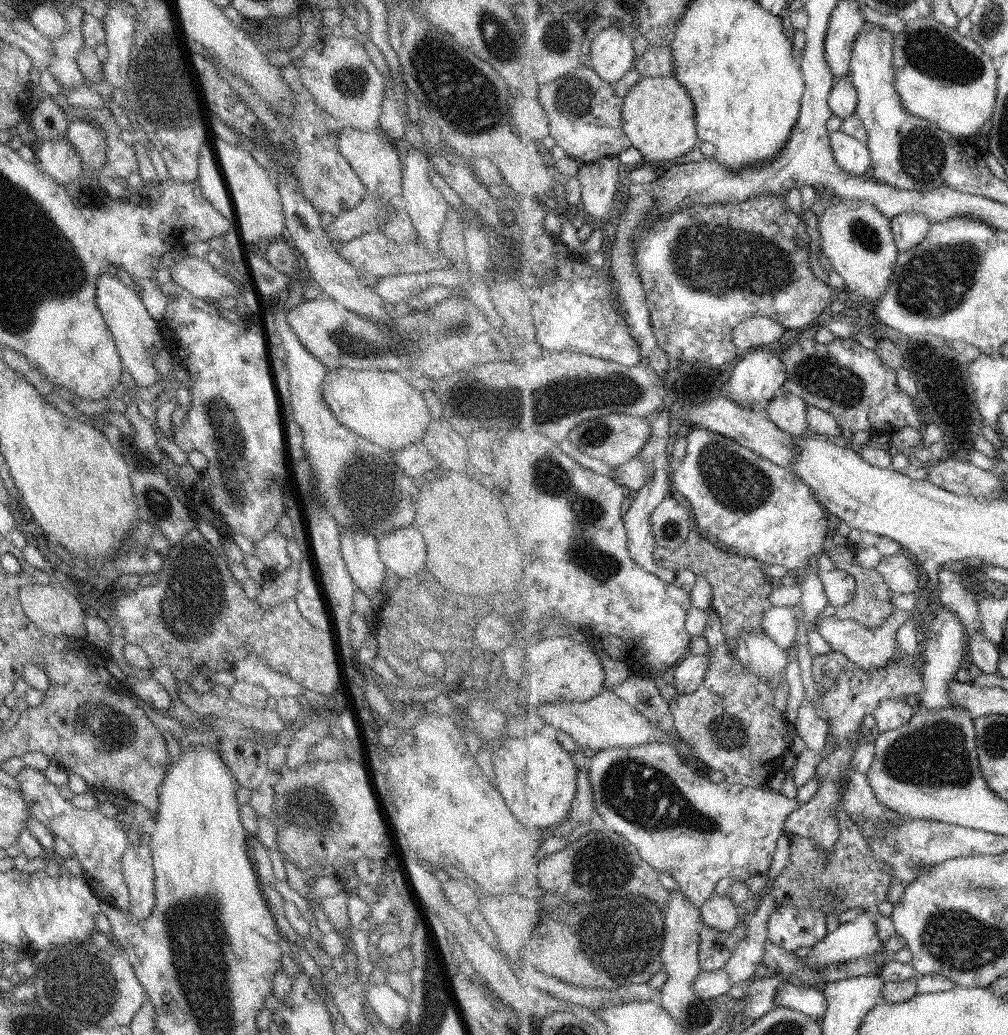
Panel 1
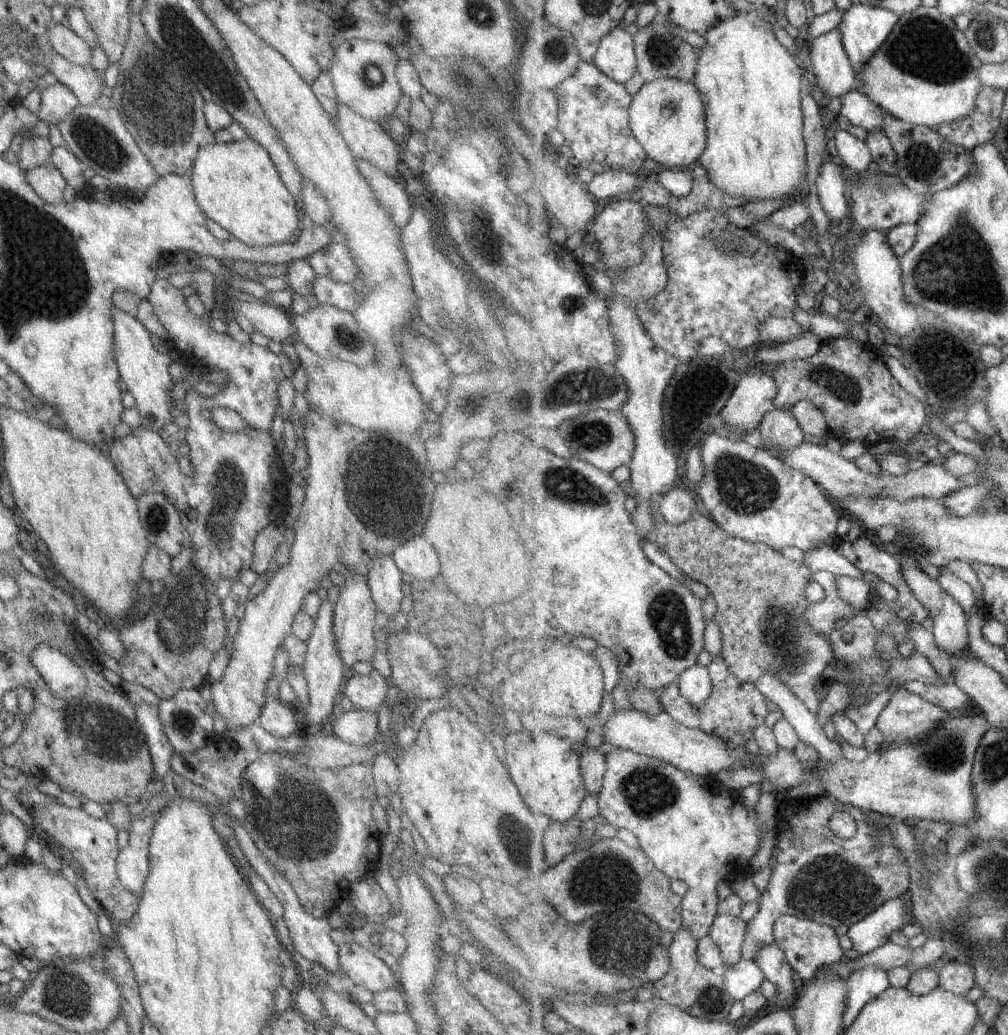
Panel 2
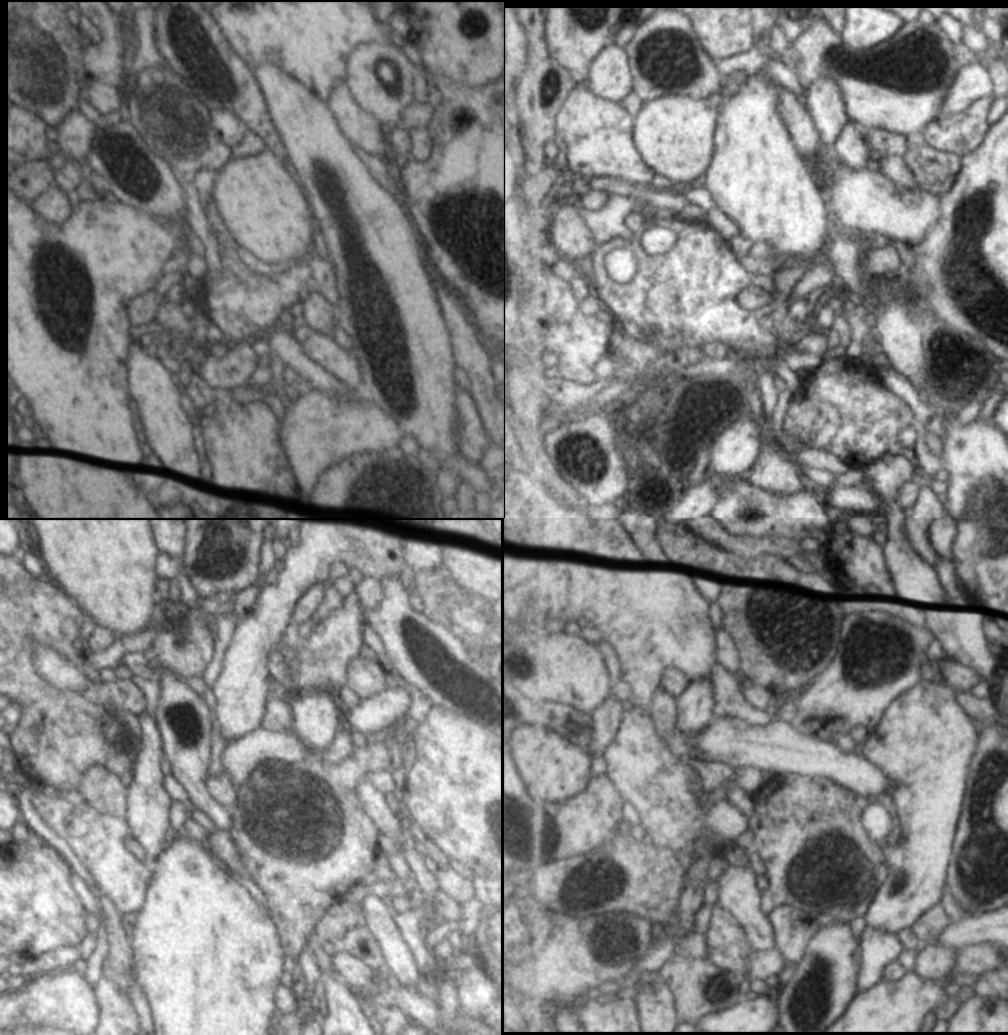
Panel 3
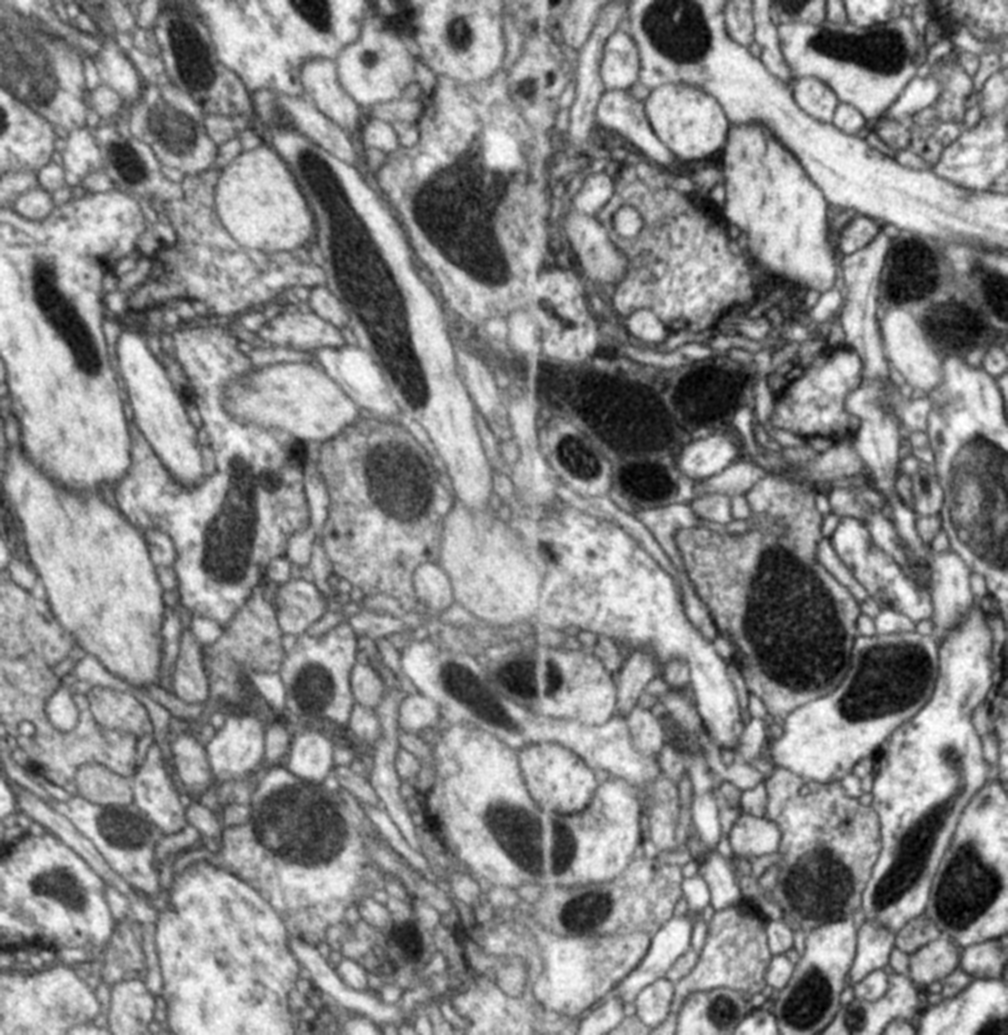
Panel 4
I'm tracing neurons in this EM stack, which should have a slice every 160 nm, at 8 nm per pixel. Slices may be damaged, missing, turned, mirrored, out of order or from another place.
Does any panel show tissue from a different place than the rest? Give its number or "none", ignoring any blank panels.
none

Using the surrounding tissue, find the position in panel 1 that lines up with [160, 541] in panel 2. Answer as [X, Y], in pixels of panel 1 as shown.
[170, 538]

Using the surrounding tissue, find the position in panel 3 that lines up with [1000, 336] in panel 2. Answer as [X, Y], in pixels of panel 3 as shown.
[1000, 351]

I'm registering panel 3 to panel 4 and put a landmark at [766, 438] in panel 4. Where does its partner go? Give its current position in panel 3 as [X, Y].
[776, 454]

